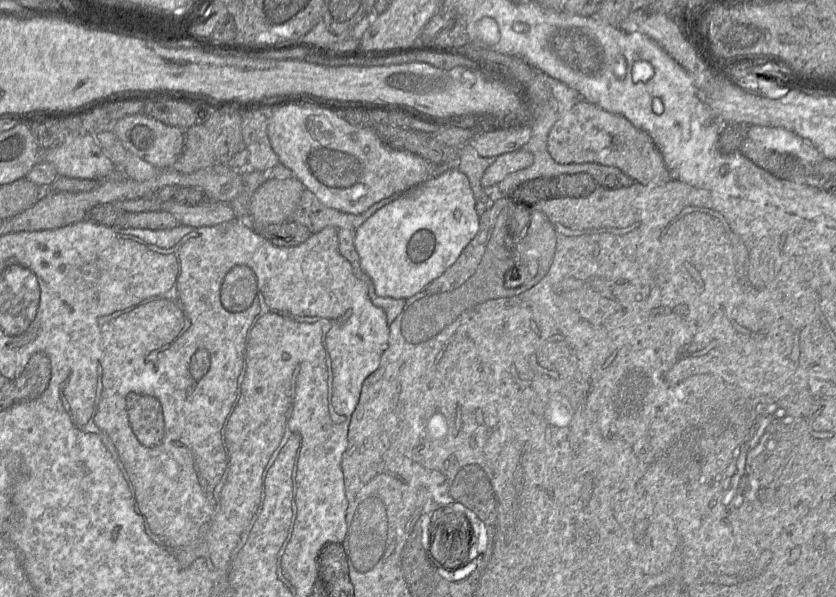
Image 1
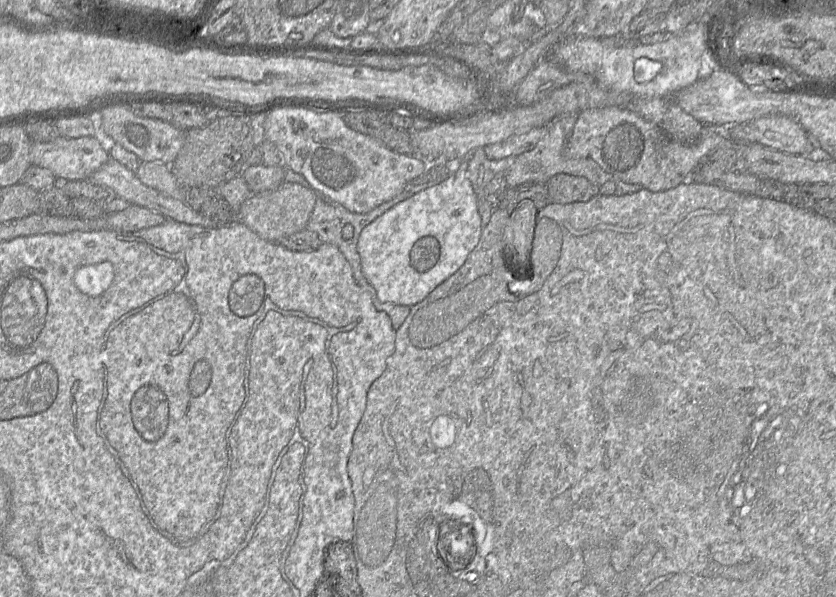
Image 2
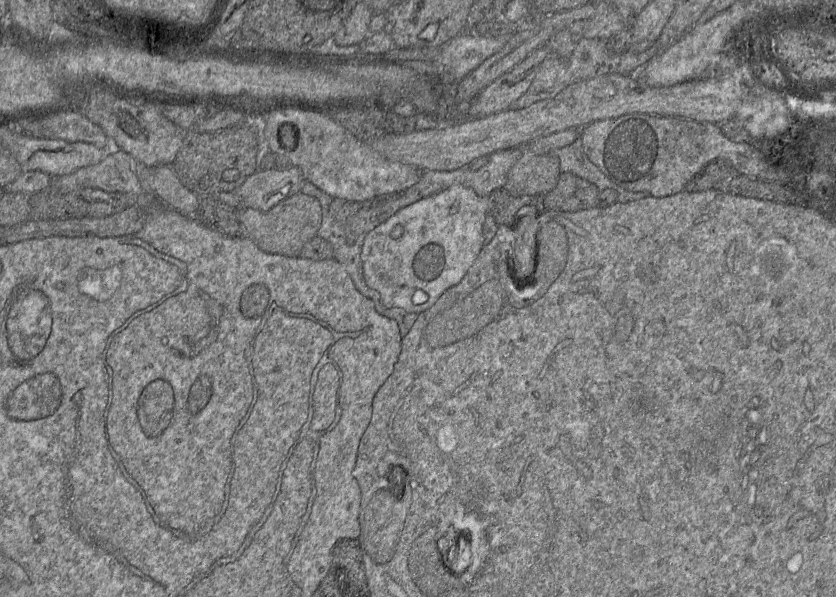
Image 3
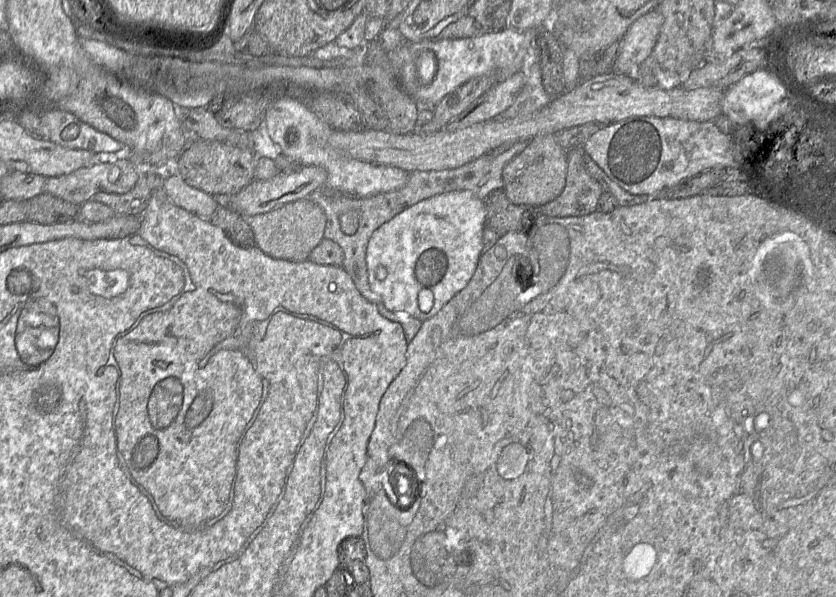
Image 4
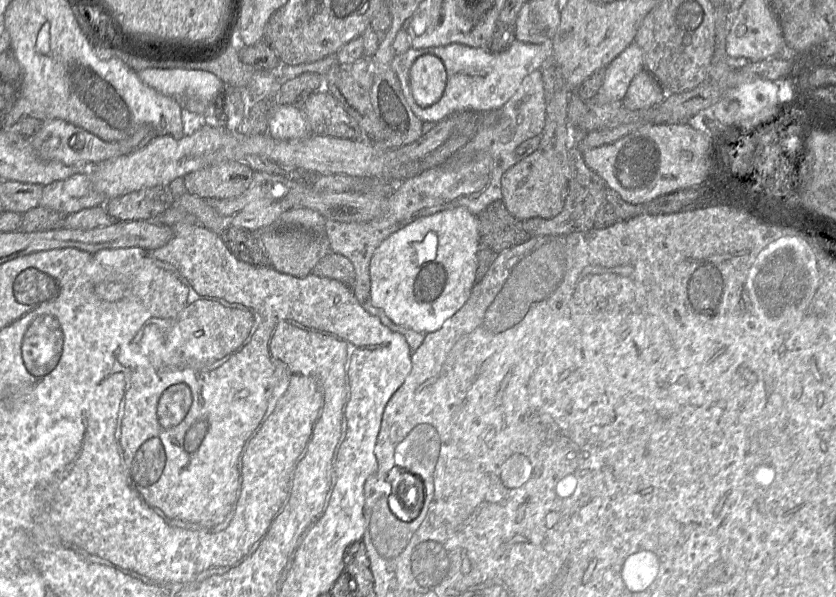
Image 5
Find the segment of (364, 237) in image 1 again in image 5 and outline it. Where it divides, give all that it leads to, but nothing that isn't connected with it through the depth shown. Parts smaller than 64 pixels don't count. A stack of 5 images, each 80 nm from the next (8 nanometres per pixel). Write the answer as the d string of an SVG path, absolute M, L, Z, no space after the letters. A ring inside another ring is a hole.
M465 207L445 208L429 216L419 217L403 226L386 238L373 253L370 260L370 281L372 304L384 311L395 324L410 328L424 335L439 330L446 320L452 317L468 300L477 282L477 252L480 245L477 216Z

